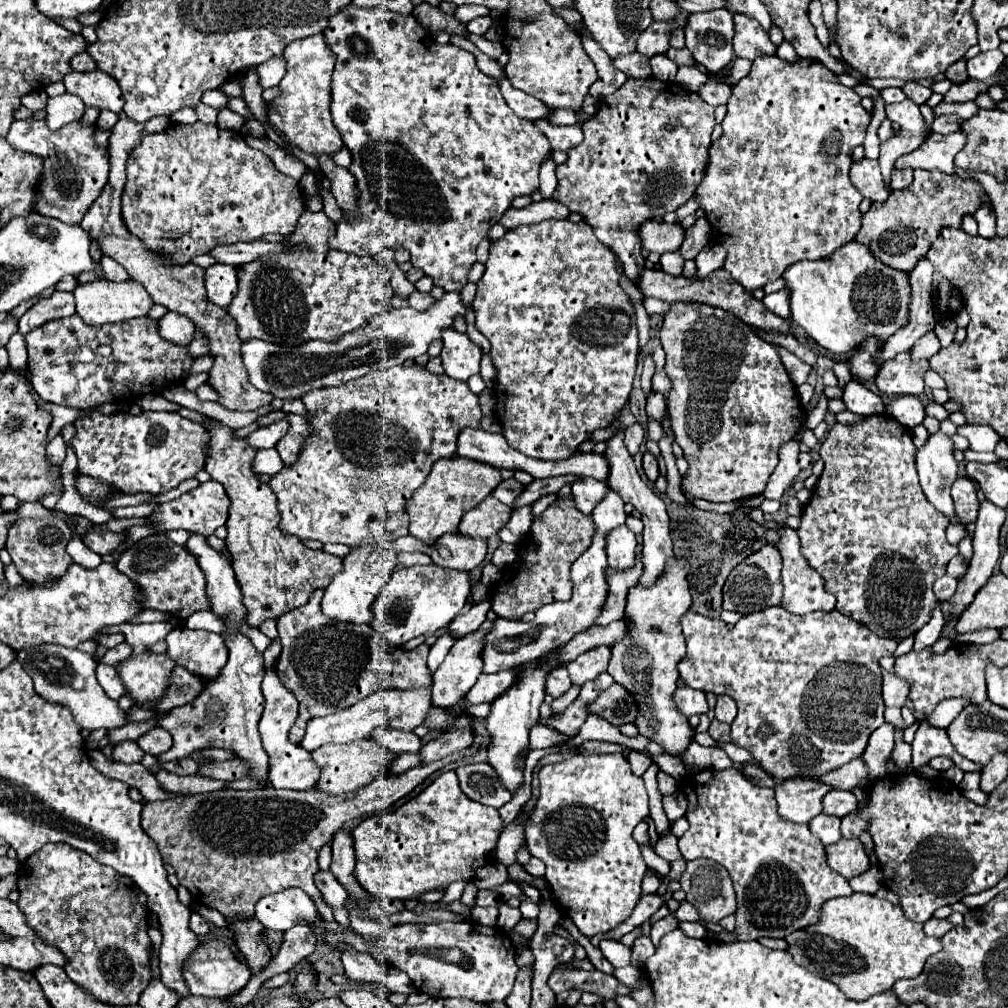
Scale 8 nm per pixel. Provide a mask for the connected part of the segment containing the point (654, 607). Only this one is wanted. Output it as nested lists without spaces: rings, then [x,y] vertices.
[[[672,557],[666,561],[666,569],[654,585],[634,585],[628,589],[628,605],[624,613],[624,619],[628,621],[628,635],[620,643],[612,645],[608,665],[608,673],[634,697],[638,705],[634,719],[638,735],[658,743],[664,753],[674,757],[682,757],[694,735],[688,717],[682,715],[672,701],[680,677],[678,663],[682,661],[682,655],[686,655],[680,617],[692,605],[690,585],[686,579],[688,571],[690,567],[682,557]]]

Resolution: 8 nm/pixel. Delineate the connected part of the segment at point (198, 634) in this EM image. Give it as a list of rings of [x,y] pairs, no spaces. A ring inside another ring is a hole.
[[[176,627],[166,637],[168,655],[194,675],[218,677],[226,665],[228,653],[222,647],[222,637],[202,629]]]

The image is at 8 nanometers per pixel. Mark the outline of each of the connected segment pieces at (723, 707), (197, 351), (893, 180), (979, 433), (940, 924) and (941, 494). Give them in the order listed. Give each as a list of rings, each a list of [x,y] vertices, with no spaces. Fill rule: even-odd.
[[[720,695],[718,703],[716,703],[716,719],[720,723],[730,725],[734,721],[734,717],[736,717],[736,703],[728,695]]]
[[[202,331],[194,333],[194,339],[190,343],[190,351],[194,351],[194,357],[200,357],[200,355],[208,353],[208,341],[206,341],[206,335]]]
[[[910,168],[902,169],[902,171],[896,171],[892,169],[892,175],[890,175],[890,189],[901,190],[913,181],[913,170]]]
[[[962,425],[958,427],[957,434],[965,437],[972,450],[977,452],[993,452],[994,447],[1002,441],[1002,437],[988,425]]]
[[[934,917],[923,924],[923,929],[926,931],[926,935],[938,939],[944,937],[952,927],[954,927],[954,925],[952,925],[950,921],[946,921],[946,919],[934,919]]]
[[[944,433],[930,435],[926,445],[916,451],[916,471],[926,499],[938,511],[946,513],[950,523],[958,523],[950,497],[950,485],[958,479],[958,461],[954,459],[952,439]]]

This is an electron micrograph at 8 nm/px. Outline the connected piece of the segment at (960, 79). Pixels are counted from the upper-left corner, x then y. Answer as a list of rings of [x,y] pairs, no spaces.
[[[960,59],[958,63],[952,63],[946,71],[946,77],[952,83],[964,83],[968,79],[968,71],[966,71],[966,59]]]

